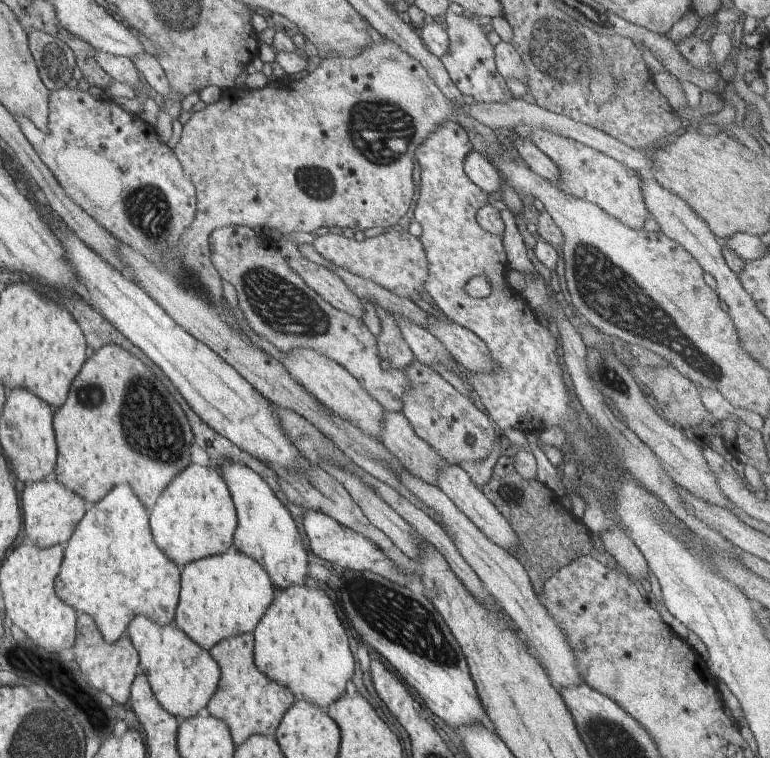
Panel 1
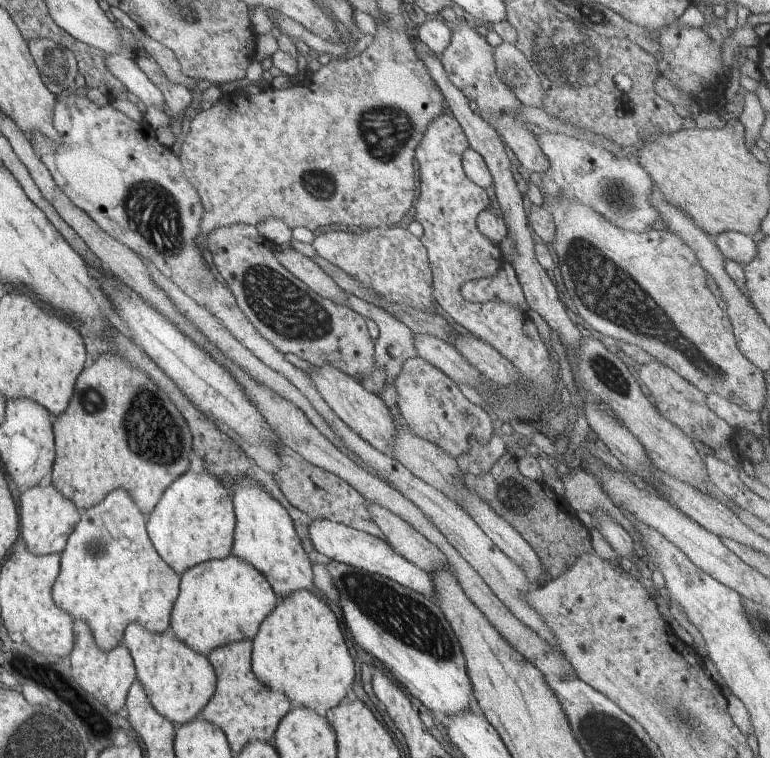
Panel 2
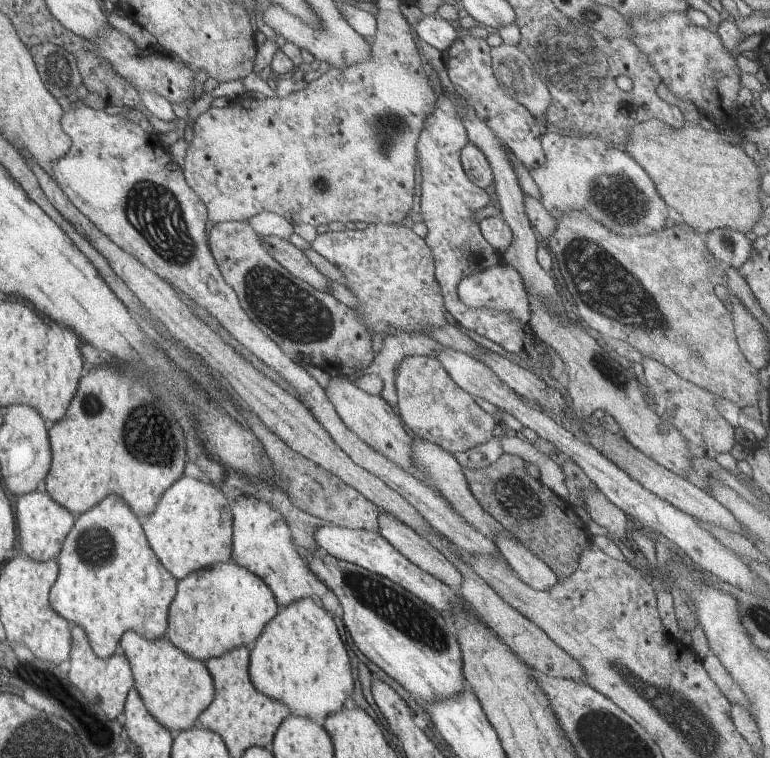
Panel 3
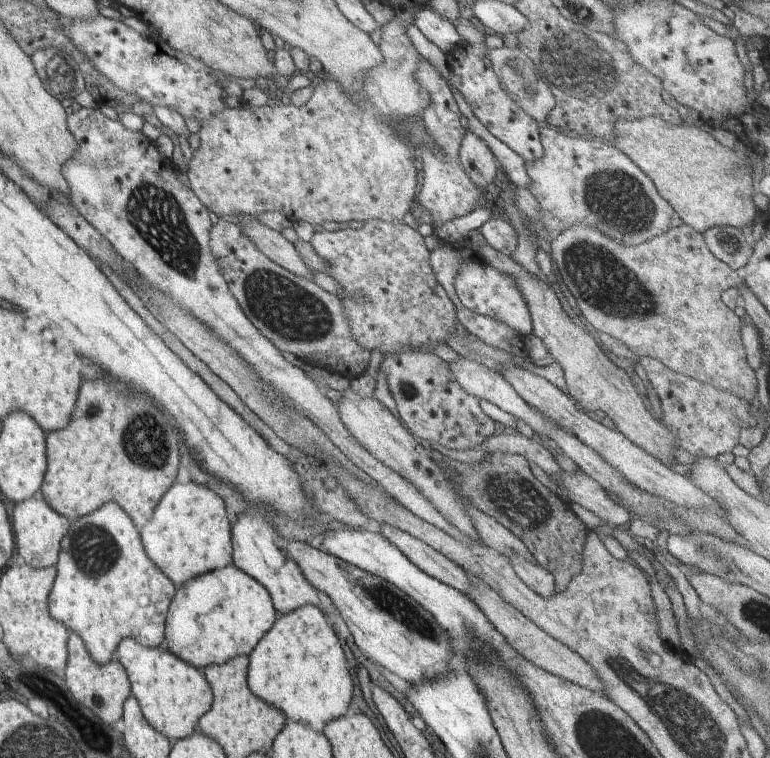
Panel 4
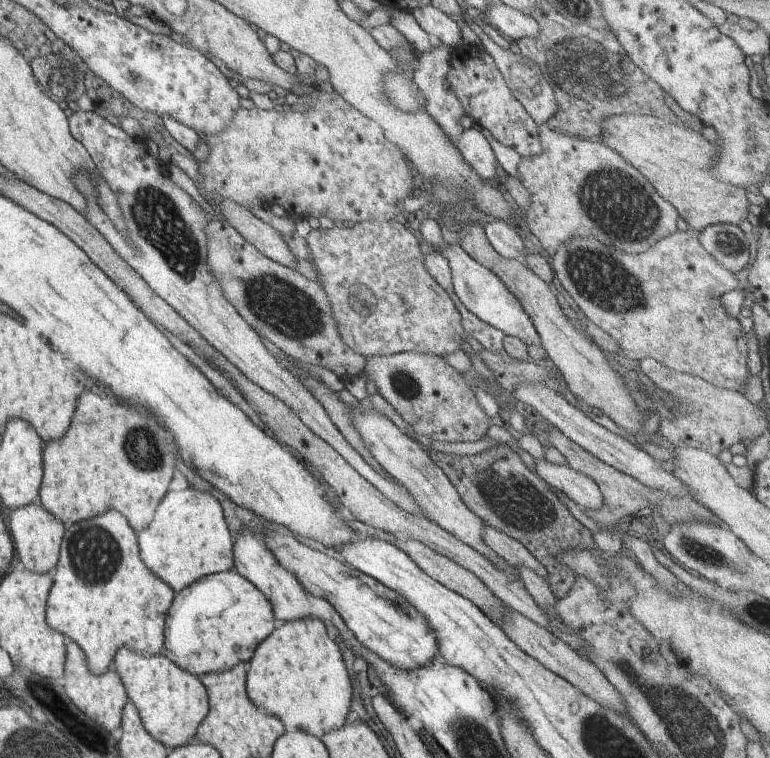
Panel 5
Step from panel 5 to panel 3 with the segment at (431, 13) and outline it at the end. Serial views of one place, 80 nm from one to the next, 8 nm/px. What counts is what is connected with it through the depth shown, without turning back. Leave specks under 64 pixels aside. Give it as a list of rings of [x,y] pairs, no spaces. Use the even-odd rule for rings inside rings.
[[[426,15],[414,27],[414,34],[432,46],[438,53],[444,53],[456,41],[458,36],[456,24],[437,15]]]

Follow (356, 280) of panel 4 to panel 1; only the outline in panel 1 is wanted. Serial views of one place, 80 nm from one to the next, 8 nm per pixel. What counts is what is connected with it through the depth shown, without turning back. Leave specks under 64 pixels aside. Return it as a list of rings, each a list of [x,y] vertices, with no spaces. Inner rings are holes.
[[[400,227],[386,229],[377,236],[365,237],[362,241],[345,236],[335,229],[326,230],[317,234],[313,245],[315,251],[326,260],[366,281],[374,282],[392,294],[402,298],[414,296],[416,284],[420,286],[420,290],[426,291],[425,281],[429,275],[429,264],[423,244],[419,238]]]

